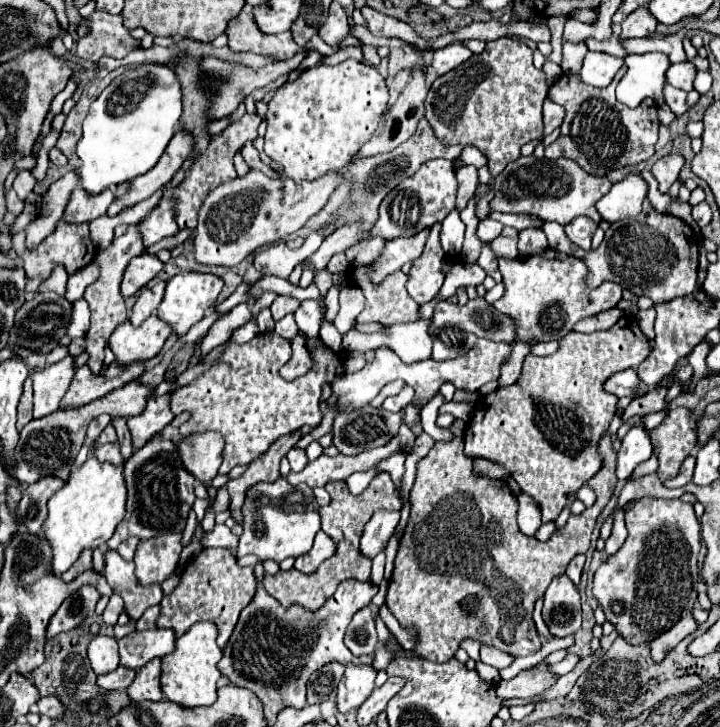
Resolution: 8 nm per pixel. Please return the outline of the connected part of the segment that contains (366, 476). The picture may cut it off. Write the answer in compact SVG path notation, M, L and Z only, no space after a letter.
M377 466L369 468L367 472L355 472L355 474L351 474L351 478L347 478L347 486L349 486L349 490L351 490L353 494L361 494L361 492L365 490L365 486L369 486L369 482L371 482L377 474L381 474L381 472L377 470Z

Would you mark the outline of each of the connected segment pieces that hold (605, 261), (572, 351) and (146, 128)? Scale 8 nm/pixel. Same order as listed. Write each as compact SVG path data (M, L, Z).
M649 200L643 202L643 210L639 216L613 222L605 232L601 246L591 252L585 252L575 246L567 238L561 224L543 222L543 232L551 248L561 250L565 254L573 254L589 266L589 286L599 286L603 280L611 280L621 284L635 296L649 296L655 304L669 302L679 296L689 296L697 288L697 234L693 232L691 238L691 228L681 218L657 212Z
M621 316L609 330L591 334L569 332L555 354L527 354L517 382L497 388L495 392L479 398L479 402L475 404L473 418L467 422L463 434L465 456L485 458L503 466L519 484L519 488L539 504L543 522L555 520L567 504L567 494L571 490L579 490L587 482L587 478L601 468L601 458L595 452L597 440L603 432L607 432L619 400L615 394L603 390L605 380L623 368L639 366L649 354L651 342L633 316Z
M143 64L125 72L125 78L141 76L149 76L153 86L131 112L121 114L121 106L107 106L108 101L100 95L89 108L89 114L83 122L83 138L77 144L77 156L81 160L81 186L89 194L99 194L105 188L117 186L149 172L159 162L161 154L175 134L183 108L181 84L175 70L165 64Z

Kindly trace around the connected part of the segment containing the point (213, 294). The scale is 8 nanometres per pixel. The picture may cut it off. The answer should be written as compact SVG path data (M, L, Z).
M181 272L177 276L173 276L169 282L167 282L167 288L165 288L165 296L163 296L163 302L159 304L159 310L157 314L171 324L171 328L181 336L185 334L193 324L197 324L203 316L205 316L205 310L211 308L219 296L223 288L223 280L215 274L203 274L203 272Z

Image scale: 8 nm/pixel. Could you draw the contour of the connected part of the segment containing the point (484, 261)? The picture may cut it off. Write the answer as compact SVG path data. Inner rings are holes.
M483 244L477 264L479 264L496 283L502 282L502 275L498 268L498 258L491 250L489 244Z

